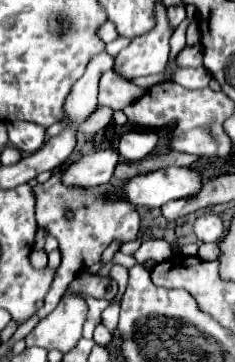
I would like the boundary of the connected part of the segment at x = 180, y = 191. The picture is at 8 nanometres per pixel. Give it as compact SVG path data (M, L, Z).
M163 168L153 174L141 174L127 182L119 194L133 206L161 208L165 202L195 198L203 188L203 178L191 168Z

